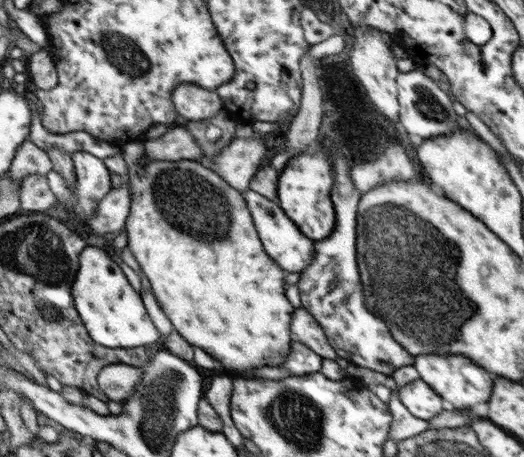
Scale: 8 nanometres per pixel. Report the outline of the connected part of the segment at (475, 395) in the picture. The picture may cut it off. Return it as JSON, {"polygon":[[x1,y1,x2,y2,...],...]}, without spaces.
{"polygon":[[425,353,424,355,415,356,413,366,416,367,422,379,448,403,452,403,456,410,470,409,472,405,484,403,490,399,492,391,492,375,474,365,469,357,463,355,444,355,436,353]]}

